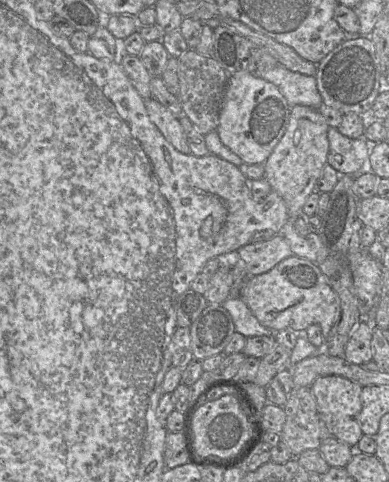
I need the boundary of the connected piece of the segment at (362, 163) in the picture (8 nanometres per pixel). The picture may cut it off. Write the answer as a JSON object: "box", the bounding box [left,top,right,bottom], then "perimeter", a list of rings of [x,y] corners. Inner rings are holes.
{"box":[327,127,372,175],"perimeter":[[[330,127],[328,130],[329,153],[327,164],[331,165],[341,174],[357,175],[372,171],[369,167],[369,154],[371,144],[364,138],[352,139],[342,135],[337,128]]]}

